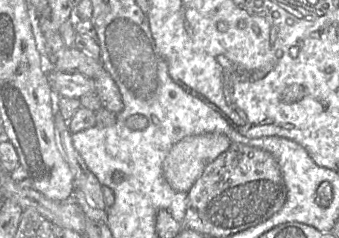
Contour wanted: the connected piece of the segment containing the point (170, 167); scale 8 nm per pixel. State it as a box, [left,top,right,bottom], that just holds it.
[162,133,231,192]

